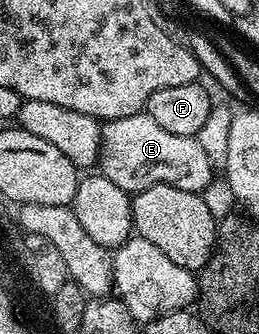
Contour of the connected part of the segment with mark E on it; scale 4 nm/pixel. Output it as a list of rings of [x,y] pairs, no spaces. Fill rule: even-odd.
[[[147,111],[107,121],[101,127],[98,168],[107,180],[114,182],[114,186],[129,194],[158,184],[203,193],[214,180],[212,159],[208,157],[206,150],[202,150],[199,139],[195,136],[170,134],[170,130],[158,126],[158,122],[154,122]]]

